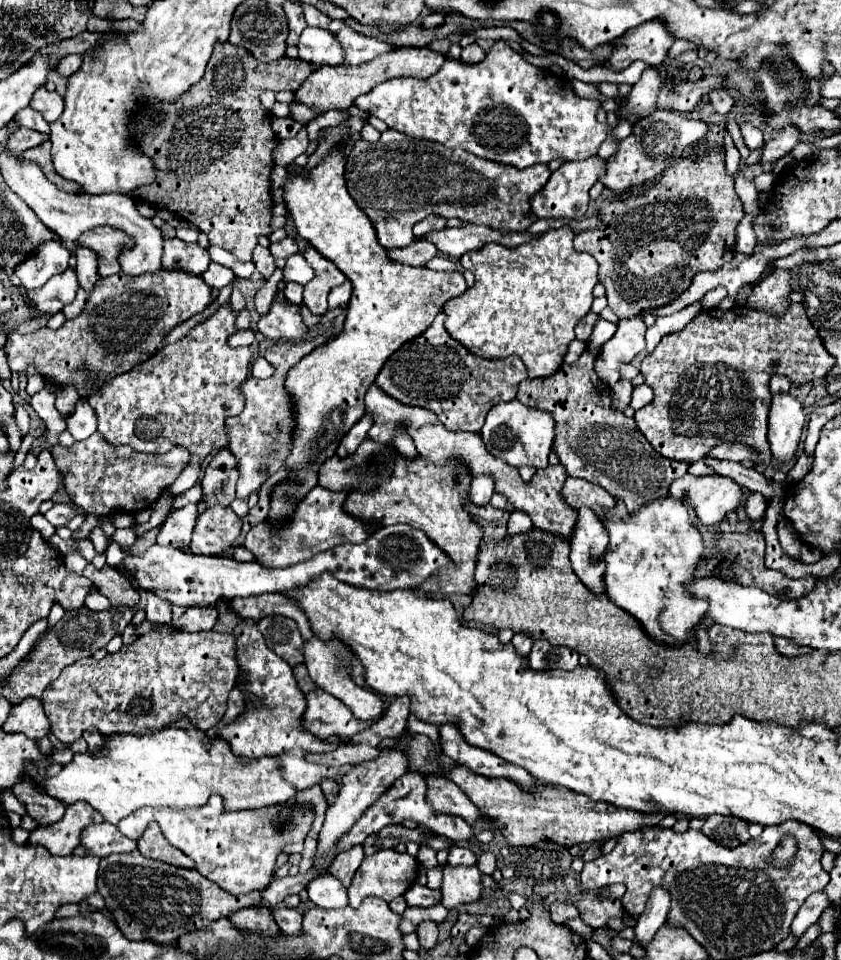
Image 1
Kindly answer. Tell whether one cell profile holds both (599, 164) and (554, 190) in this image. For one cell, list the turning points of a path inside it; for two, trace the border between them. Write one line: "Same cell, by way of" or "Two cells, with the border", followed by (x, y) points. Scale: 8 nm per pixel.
Same cell, by way of (561, 203)

